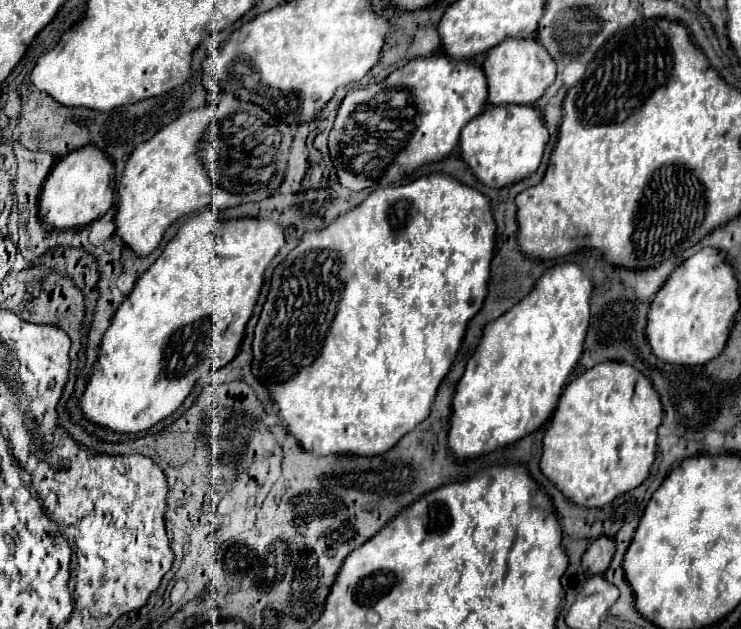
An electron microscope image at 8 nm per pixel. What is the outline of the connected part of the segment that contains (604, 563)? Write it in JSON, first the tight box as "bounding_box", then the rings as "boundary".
{"bounding_box":[582,536,616,574],"boundary":[[[598,536],[590,542],[582,556],[582,568],[588,574],[604,574],[616,552],[616,542],[610,536]]]}

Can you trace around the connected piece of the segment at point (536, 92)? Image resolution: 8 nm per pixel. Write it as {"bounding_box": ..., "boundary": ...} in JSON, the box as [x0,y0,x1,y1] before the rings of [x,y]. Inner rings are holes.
{"bounding_box":[482,38,556,104],"boundary":[[[506,38],[488,50],[482,64],[488,78],[490,104],[536,104],[556,78],[556,62],[536,38]]]}

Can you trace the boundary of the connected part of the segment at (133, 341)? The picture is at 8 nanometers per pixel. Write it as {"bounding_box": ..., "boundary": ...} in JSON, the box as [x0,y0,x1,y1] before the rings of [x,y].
{"bounding_box":[80,212,284,432],"boundary":[[[202,212],[198,216],[188,218],[180,230],[176,232],[176,236],[166,244],[166,248],[162,250],[162,254],[158,256],[158,260],[138,278],[134,290],[126,296],[126,300],[122,302],[122,306],[118,308],[118,312],[114,314],[114,320],[110,324],[110,328],[106,330],[106,336],[100,344],[100,358],[98,358],[98,368],[94,372],[94,376],[90,378],[84,396],[80,400],[80,406],[84,410],[84,414],[100,426],[106,426],[114,432],[142,432],[148,430],[150,426],[154,426],[156,422],[168,418],[170,414],[174,414],[180,404],[188,398],[188,394],[192,392],[194,384],[198,382],[198,378],[212,368],[222,368],[228,362],[234,360],[242,336],[244,336],[244,328],[254,312],[254,306],[258,302],[262,284],[264,284],[264,270],[268,268],[268,264],[272,262],[272,258],[278,254],[278,250],[284,246],[284,230],[272,222],[272,220],[264,220],[264,218],[236,218],[236,220],[218,220],[212,212]]]}

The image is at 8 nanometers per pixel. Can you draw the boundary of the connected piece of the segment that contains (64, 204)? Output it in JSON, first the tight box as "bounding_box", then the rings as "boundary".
{"bounding_box":[38,144,116,230],"boundary":[[[86,144],[64,158],[60,158],[50,176],[46,178],[46,190],[42,188],[38,214],[40,220],[52,224],[58,230],[70,230],[88,226],[94,220],[102,218],[108,208],[114,204],[114,188],[116,188],[116,174],[112,160],[94,144]]]}

